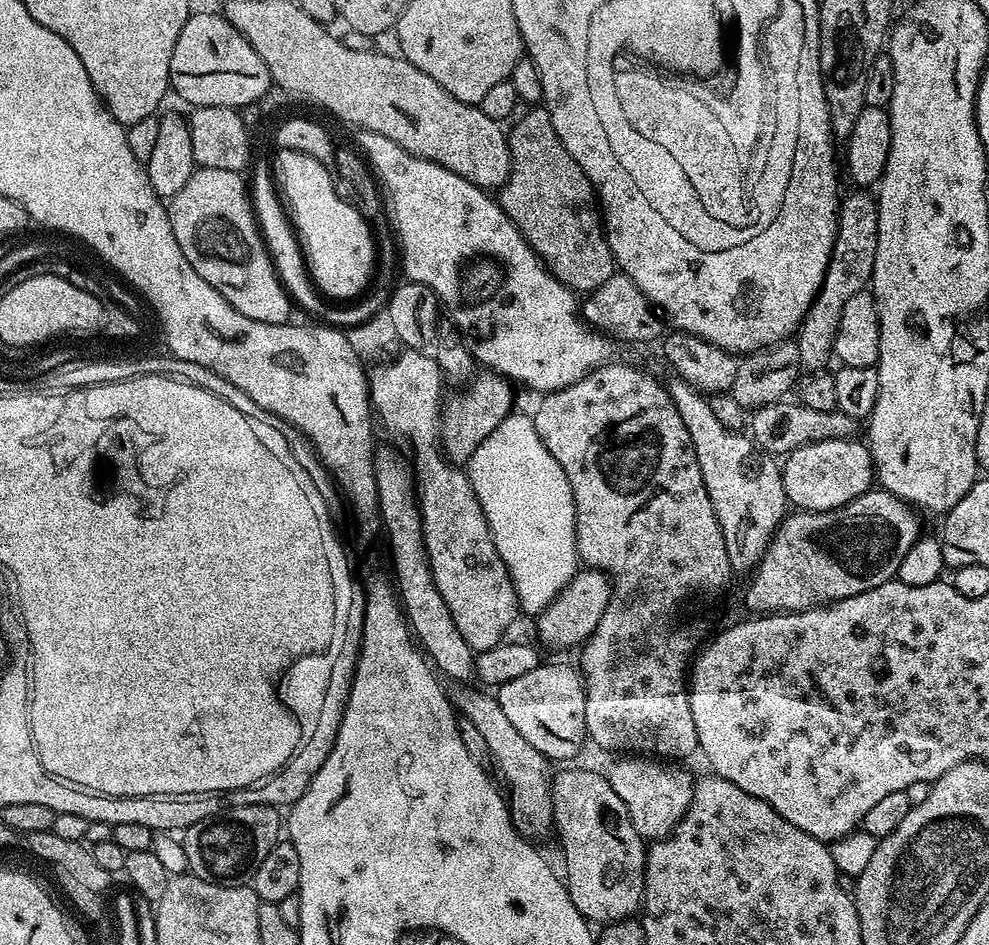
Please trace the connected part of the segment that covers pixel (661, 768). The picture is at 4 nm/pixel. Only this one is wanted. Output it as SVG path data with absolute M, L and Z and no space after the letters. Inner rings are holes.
M629 755L617 757L606 775L618 798L623 800L631 822L638 834L645 840L663 839L675 831L681 818L691 807L694 776L682 769L681 765L656 758Z

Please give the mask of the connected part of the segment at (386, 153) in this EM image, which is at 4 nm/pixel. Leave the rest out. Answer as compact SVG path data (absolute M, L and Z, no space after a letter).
M361 131L359 136L359 151L371 169L376 183L379 185L383 203L385 205L392 204L392 220L396 223L394 236L399 244L398 256L402 261L402 272L404 268L405 274L408 275L405 277L407 277L411 283L425 284L426 287L431 288L436 299L440 301L441 309L447 313L457 330L466 338L467 343L470 345L472 356L474 356L481 365L484 363L485 365L483 365L483 367L485 369L491 370L497 375L504 377L505 380L509 382L525 384L526 387L533 388L534 391L540 392L539 394L547 394L557 392L566 386L570 386L574 382L578 382L586 374L593 372L595 368L600 368L613 359L613 341L609 339L605 333L585 323L582 319L582 304L578 299L577 293L573 292L571 288L567 288L557 276L553 276L552 273L549 272L548 267L544 265L544 261L536 255L535 250L522 238L522 234L514 226L514 222L500 209L499 203L497 203L493 197L492 200L488 197L491 195L489 195L485 189L478 187L476 184L471 184L466 178L462 178L458 174L446 170L440 164L436 164L432 160L424 160L420 156L404 152L402 146L398 146L398 142L390 142L390 138L382 138L382 134Z

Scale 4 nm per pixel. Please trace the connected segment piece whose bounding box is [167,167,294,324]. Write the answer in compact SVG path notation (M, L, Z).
M197 167L190 182L170 198L170 226L186 262L246 318L271 324L289 323L294 309L254 215L254 201L245 177L230 170Z

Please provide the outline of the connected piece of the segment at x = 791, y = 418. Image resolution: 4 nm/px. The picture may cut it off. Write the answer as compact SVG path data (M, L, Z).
M803 402L788 403L768 404L765 408L757 408L751 413L752 432L750 431L750 439L761 453L767 454L769 457L783 458L804 444L813 444L823 440L850 440L857 435L856 431L859 428L861 431L861 421L850 418L848 414L842 414L839 410L810 410L810 406L806 406Z

